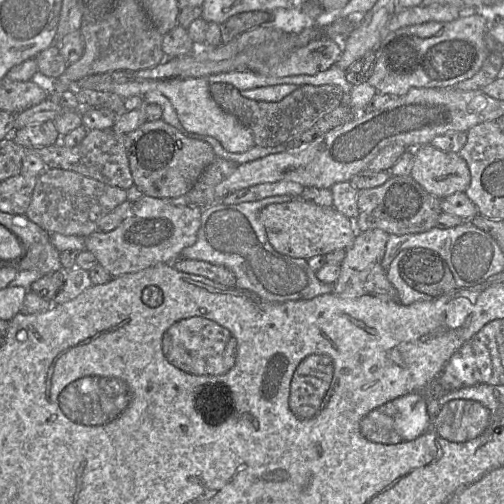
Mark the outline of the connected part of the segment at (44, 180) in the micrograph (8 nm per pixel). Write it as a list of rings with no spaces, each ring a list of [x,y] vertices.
[[[46,168],[37,178],[26,216],[48,233],[87,237],[93,232],[98,231],[98,221],[103,216],[126,200],[127,192],[123,188],[104,184],[75,171]]]

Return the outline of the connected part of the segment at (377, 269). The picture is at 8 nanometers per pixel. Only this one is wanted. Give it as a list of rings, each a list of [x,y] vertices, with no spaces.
[[[381,229],[357,232],[351,246],[345,249],[346,255],[341,263],[341,273],[334,283],[332,293],[345,298],[373,295],[399,302],[398,292],[388,280],[386,270],[381,265],[389,235]]]

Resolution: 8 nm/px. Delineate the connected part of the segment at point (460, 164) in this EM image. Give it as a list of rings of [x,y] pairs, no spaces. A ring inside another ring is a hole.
[[[432,144],[407,150],[414,150],[410,176],[431,195],[443,199],[469,187],[470,170],[458,153],[442,151]]]

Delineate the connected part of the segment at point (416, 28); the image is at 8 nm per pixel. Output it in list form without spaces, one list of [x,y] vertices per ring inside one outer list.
[[[466,12],[450,22],[430,21],[389,30],[379,44],[363,58],[361,76],[378,93],[405,95],[412,88],[450,88],[475,75],[489,55],[485,43],[487,19],[478,12]]]

